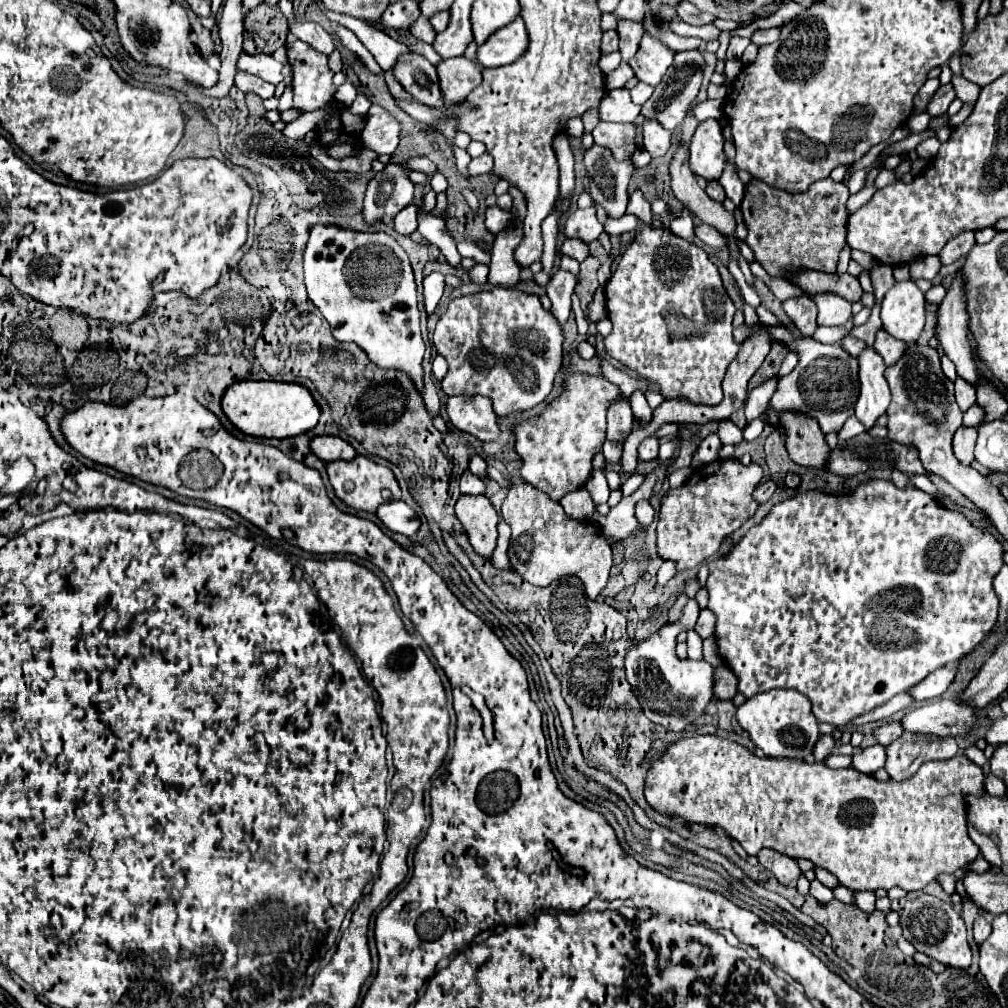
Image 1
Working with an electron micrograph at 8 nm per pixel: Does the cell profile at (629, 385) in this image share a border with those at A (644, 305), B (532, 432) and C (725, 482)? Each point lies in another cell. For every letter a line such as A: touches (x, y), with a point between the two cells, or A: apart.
A: touches (638, 376)
B: touches (613, 383)
C: apart

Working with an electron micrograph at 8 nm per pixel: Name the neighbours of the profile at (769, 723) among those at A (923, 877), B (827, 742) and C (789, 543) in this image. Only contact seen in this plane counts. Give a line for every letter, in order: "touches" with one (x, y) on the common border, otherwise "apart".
A: touches (783, 757)
B: touches (814, 743)
C: touches (790, 688)

